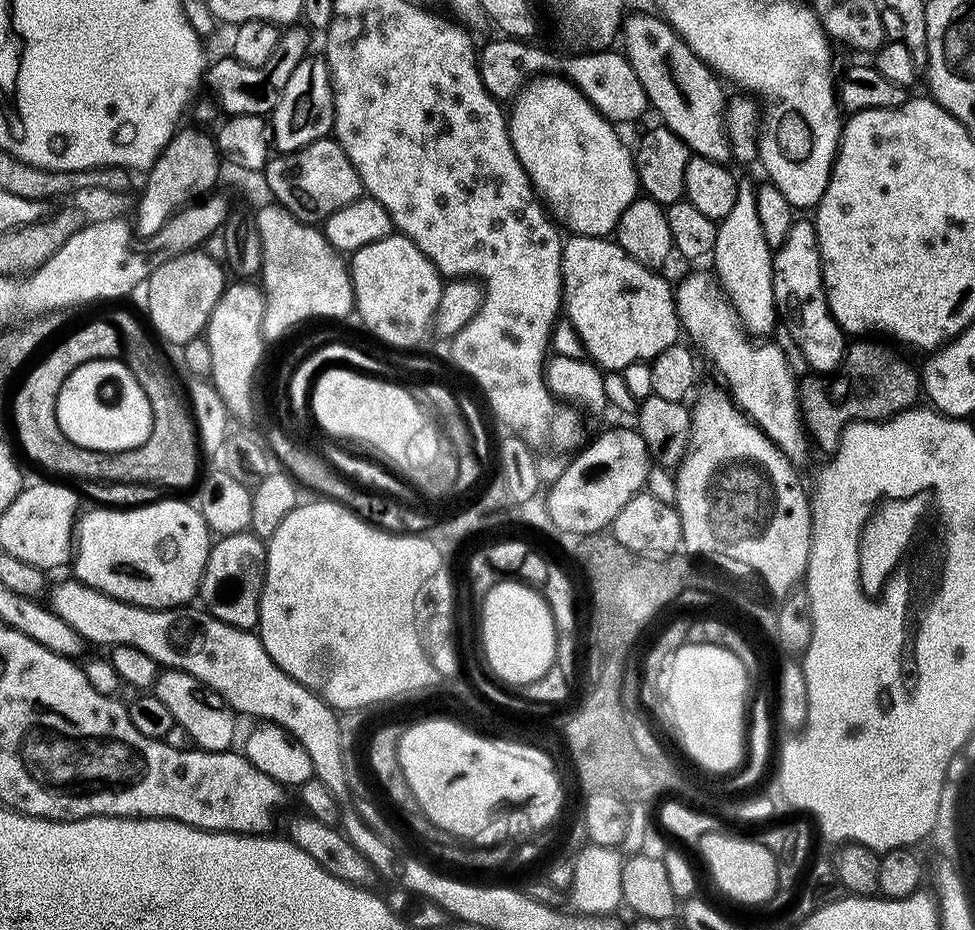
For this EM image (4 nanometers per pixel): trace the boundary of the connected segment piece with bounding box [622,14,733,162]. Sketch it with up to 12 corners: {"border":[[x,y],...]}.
{"border":[[659,15],[622,24],[651,111],[727,161],[725,85]]}

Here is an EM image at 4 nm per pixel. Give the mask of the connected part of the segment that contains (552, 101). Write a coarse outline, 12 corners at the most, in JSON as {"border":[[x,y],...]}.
{"border":[[556,74],[511,144],[553,219],[611,235],[640,190],[615,125]]}

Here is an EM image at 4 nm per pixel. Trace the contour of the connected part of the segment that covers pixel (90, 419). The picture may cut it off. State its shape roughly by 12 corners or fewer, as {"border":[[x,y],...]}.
{"border":[[123,359],[66,378],[55,410],[70,442],[137,448],[150,402]]}

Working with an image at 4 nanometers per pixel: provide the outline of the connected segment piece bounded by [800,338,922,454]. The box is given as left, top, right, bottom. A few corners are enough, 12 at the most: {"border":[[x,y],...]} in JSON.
{"border":[[875,339],[844,353],[845,392],[803,385],[800,415],[825,454],[857,420],[922,396],[922,376]]}

